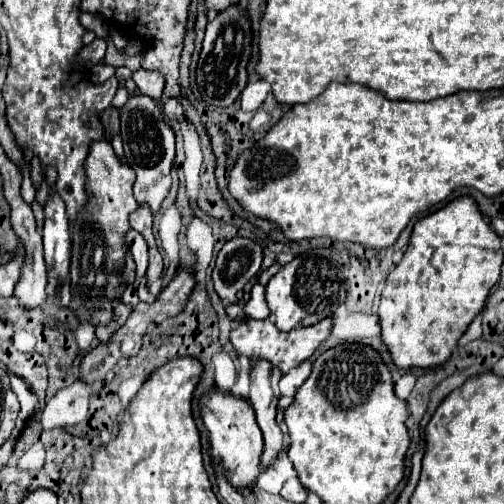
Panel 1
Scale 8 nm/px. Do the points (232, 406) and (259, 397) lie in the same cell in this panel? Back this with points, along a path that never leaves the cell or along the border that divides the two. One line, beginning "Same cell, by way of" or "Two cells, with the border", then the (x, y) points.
Two cells, with the border (249, 400), (256, 413), (256, 420), (264, 439), (263, 454), (260, 458), (261, 471)

